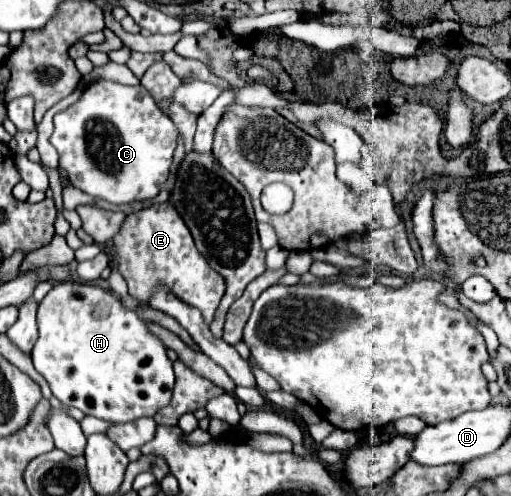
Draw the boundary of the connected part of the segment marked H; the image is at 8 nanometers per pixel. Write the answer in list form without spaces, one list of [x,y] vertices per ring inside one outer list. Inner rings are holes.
[[[60,282],[60,284],[54,284],[52,290],[44,296],[44,300],[38,304],[38,334],[40,336],[38,336],[38,340],[34,344],[34,350],[32,350],[34,368],[48,380],[52,394],[66,408],[74,406],[74,408],[82,410],[84,414],[102,418],[106,422],[132,422],[132,420],[142,418],[142,416],[154,416],[160,408],[168,406],[168,402],[172,398],[172,388],[174,388],[174,370],[172,370],[170,358],[166,356],[166,346],[146,328],[144,320],[140,320],[132,310],[126,310],[108,290],[102,290],[98,286],[90,286],[90,284],[78,284],[78,282]]]

